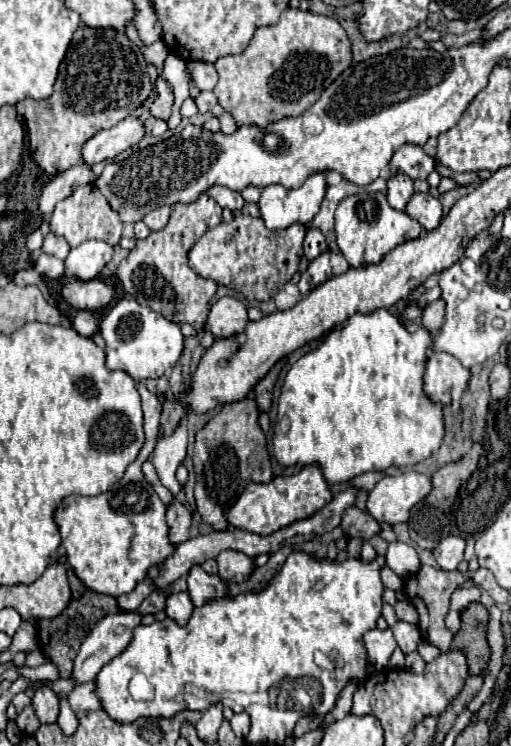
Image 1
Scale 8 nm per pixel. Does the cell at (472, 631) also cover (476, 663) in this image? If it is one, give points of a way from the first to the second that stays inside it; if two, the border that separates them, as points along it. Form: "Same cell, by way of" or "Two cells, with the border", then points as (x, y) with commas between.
Same cell, by way of (472, 647)

